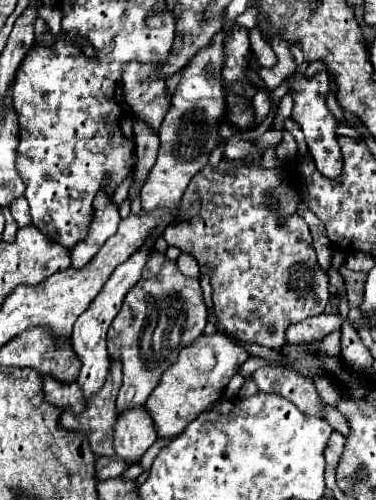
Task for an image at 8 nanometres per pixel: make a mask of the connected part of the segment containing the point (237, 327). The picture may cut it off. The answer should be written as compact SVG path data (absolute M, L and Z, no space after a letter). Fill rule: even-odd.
M226 159L220 161L218 169L212 169L212 167L206 165L206 167L190 181L190 185L188 185L184 197L182 197L182 207L180 207L182 219L180 219L176 225L168 225L166 231L164 231L166 243L178 247L182 253L188 253L188 255L196 257L196 261L198 261L198 265L200 265L200 273L204 273L204 275L210 277L210 283L212 283L212 289L214 289L214 311L216 311L216 319L218 319L218 329L224 331L224 333L228 333L230 337L242 341L242 343L258 343L258 345L264 345L264 347L271 349L280 349L285 345L286 327L290 327L290 325L294 325L294 323L300 323L300 321L304 321L304 319L308 319L308 317L322 315L322 313L324 313L324 307L326 307L326 303L328 303L328 299L330 299L328 275L320 269L320 265L318 265L318 261L316 261L316 253L314 253L314 247L312 247L312 235L310 235L310 231L308 231L306 221L304 221L300 215L292 215L292 217L288 217L288 219L284 221L284 225L280 225L278 219L274 217L272 207L266 207L268 189L274 189L276 185L280 185L280 181L282 181L282 173L276 171L276 169L264 169L264 167L256 167L256 165L252 165L252 167L246 167L246 165L236 167L236 165L230 165ZM194 203L200 203L198 213L186 215L186 211L188 211Z

